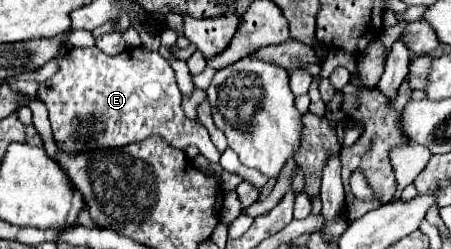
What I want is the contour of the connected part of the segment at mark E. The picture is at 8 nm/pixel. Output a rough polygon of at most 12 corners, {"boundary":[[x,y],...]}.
{"boundary":[[138,47],[70,49],[40,83],[68,153],[158,135],[220,151],[174,69]]}

